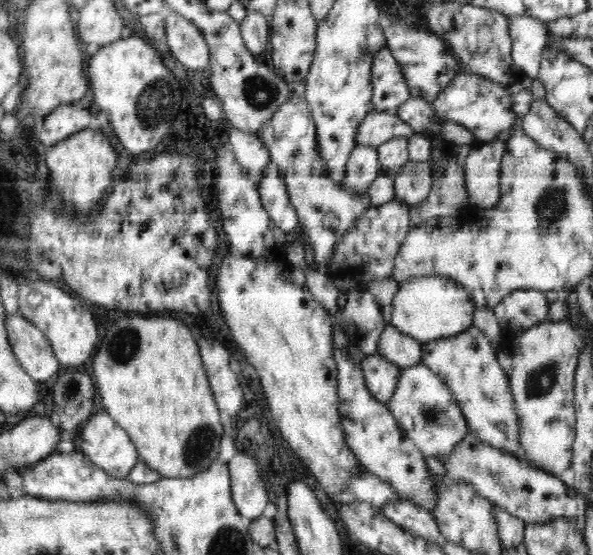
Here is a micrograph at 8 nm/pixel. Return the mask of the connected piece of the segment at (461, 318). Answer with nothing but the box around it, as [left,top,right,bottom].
[388,275,475,343]

